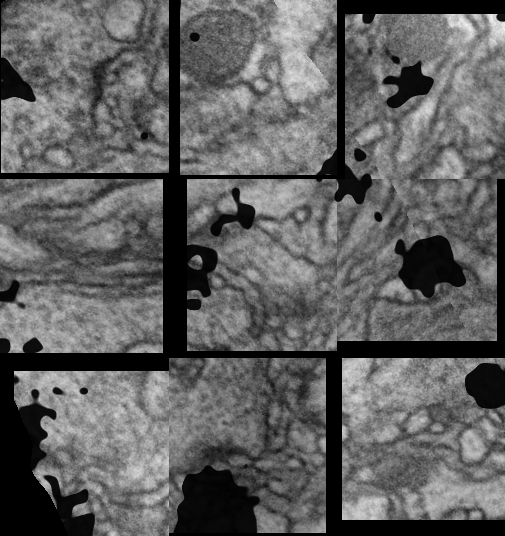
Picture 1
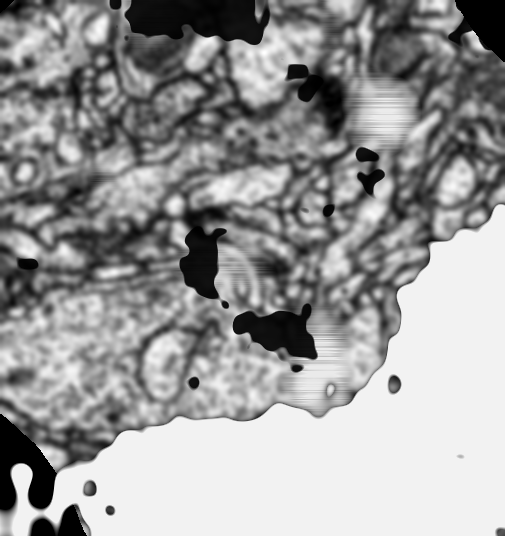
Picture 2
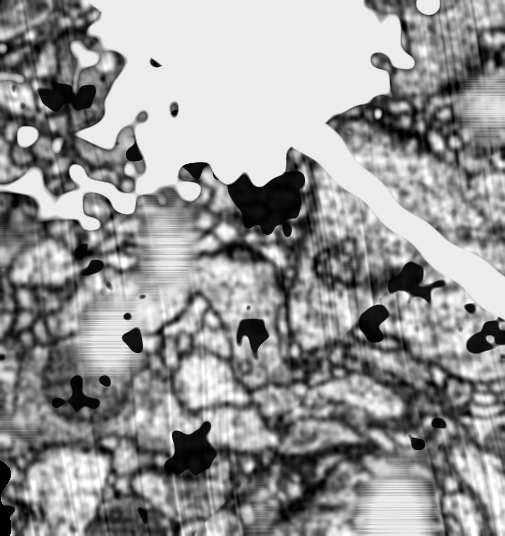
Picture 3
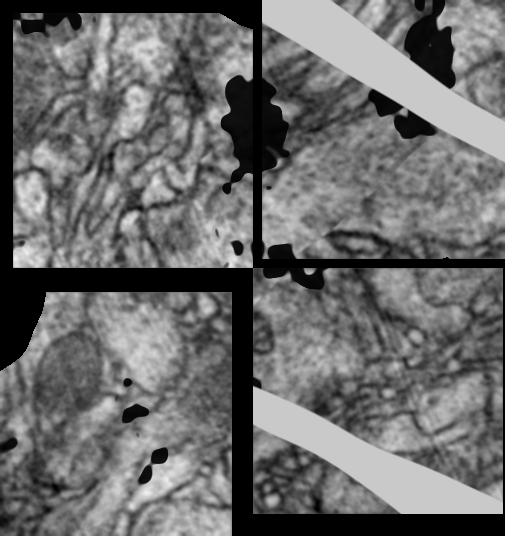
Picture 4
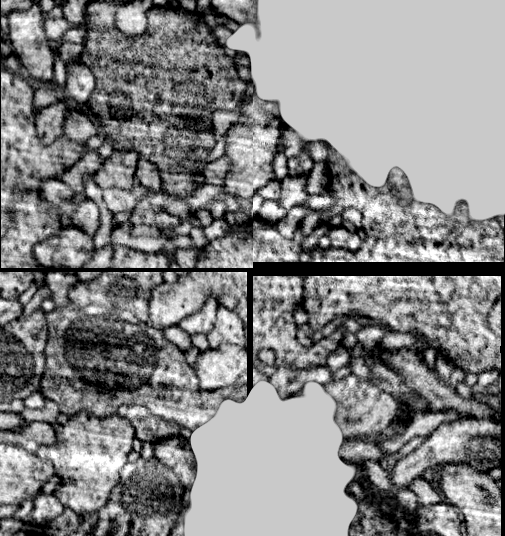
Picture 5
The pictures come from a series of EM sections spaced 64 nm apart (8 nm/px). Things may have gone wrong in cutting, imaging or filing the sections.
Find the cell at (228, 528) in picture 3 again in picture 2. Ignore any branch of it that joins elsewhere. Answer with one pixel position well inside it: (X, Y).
(106, 89)

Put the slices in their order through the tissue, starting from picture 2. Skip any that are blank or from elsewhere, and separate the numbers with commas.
2, 1, 4, 3, 5

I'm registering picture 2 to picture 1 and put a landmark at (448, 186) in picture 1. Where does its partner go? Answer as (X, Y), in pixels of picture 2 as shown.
(478, 213)

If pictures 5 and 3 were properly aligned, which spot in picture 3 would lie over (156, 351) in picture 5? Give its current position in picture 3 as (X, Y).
(136, 369)

